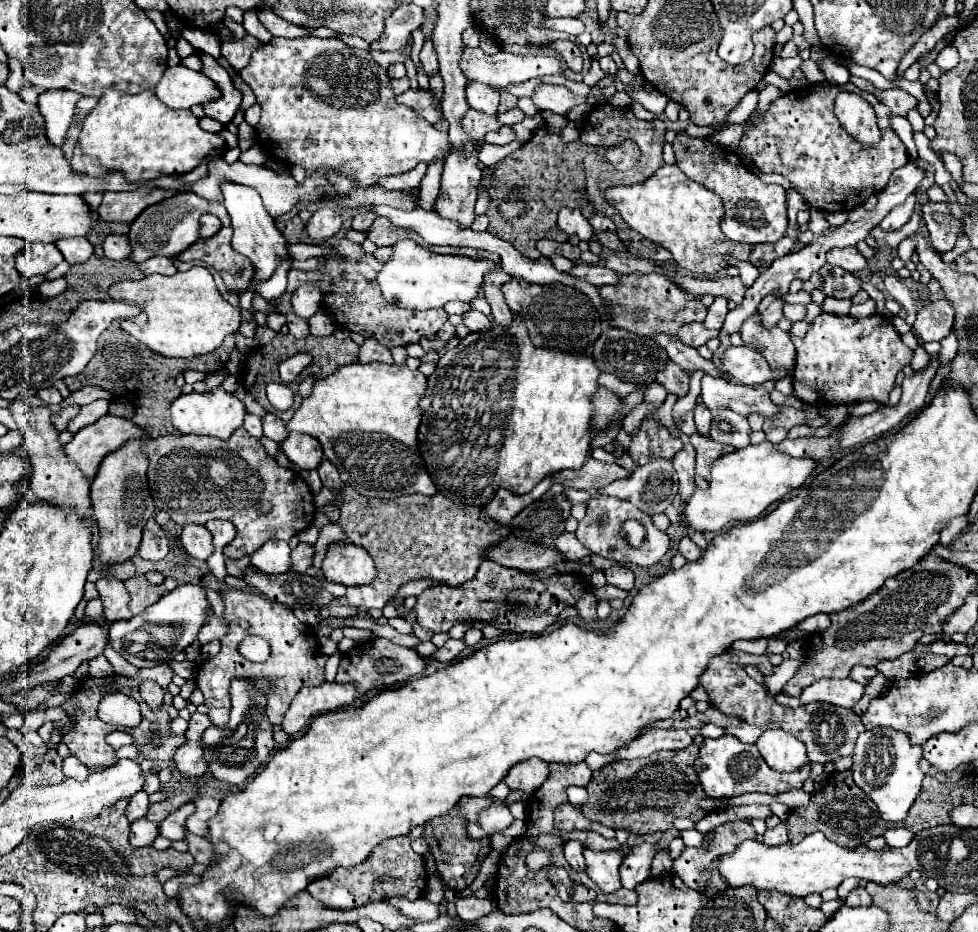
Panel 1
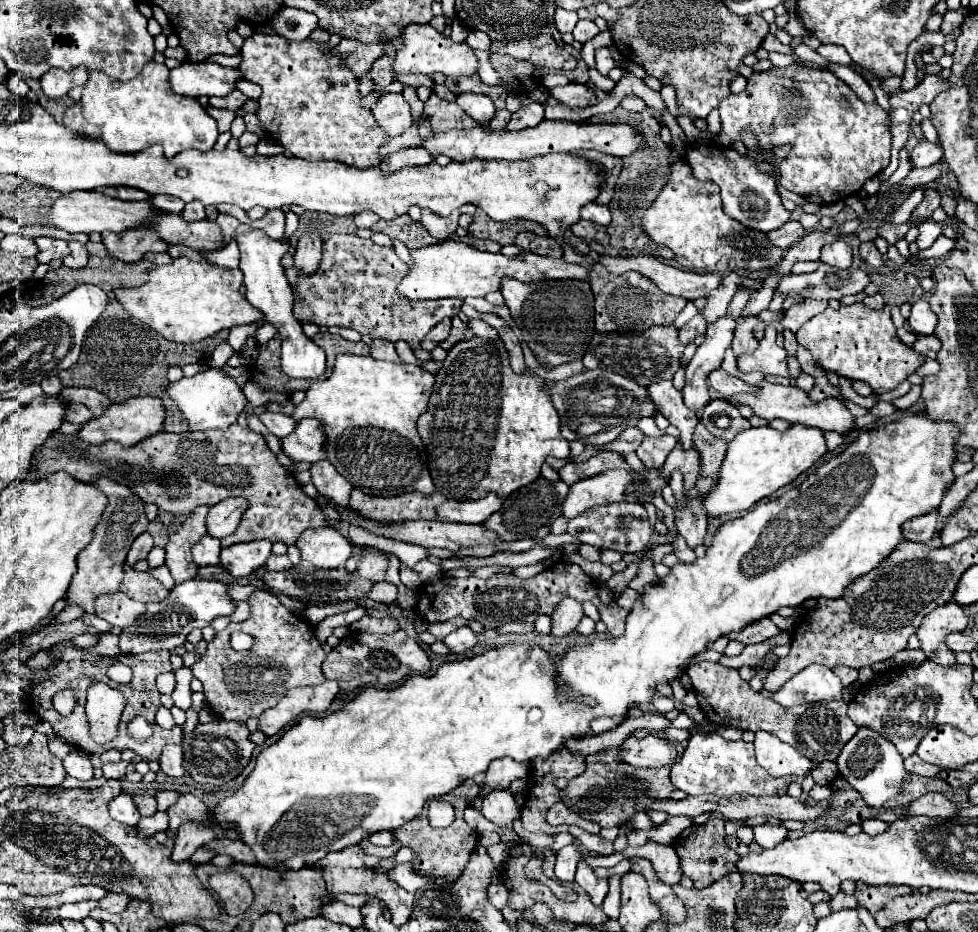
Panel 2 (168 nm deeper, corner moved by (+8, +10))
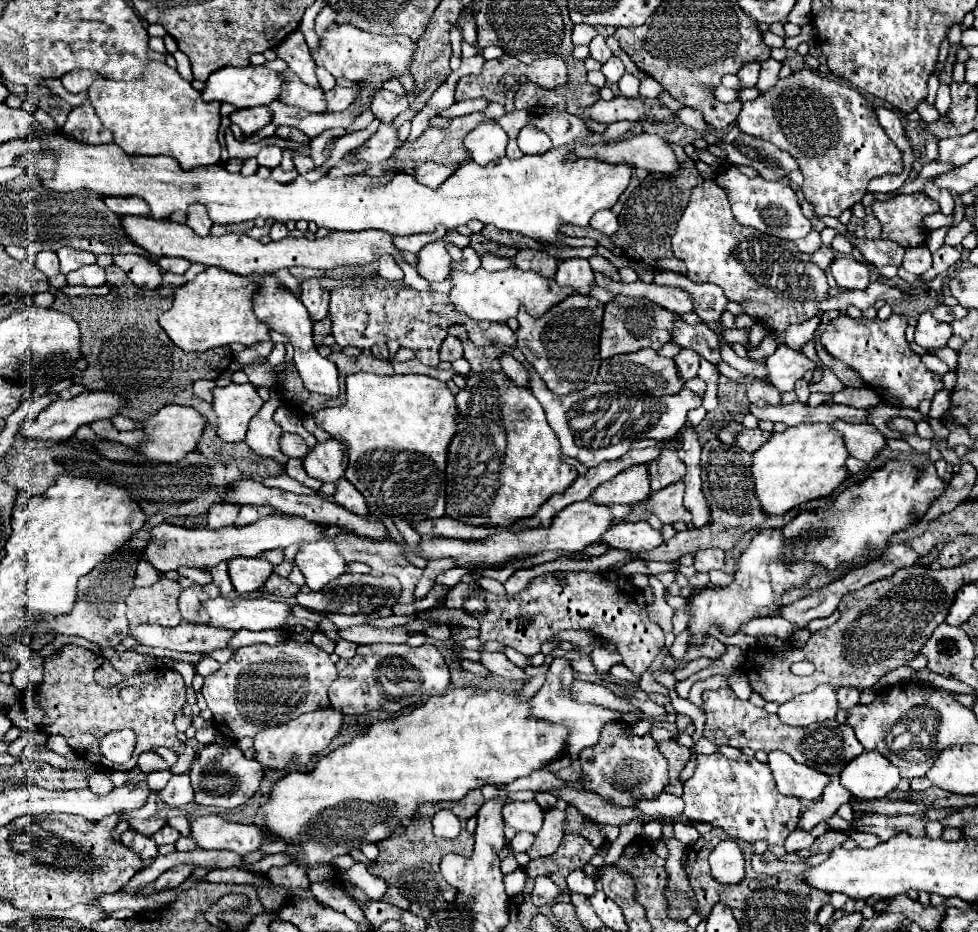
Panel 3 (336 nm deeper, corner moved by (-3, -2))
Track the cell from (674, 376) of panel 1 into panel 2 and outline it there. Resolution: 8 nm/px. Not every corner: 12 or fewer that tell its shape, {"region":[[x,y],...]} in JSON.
{"region":[[672,380],[648,386],[680,442],[690,448],[698,416],[684,406]]}

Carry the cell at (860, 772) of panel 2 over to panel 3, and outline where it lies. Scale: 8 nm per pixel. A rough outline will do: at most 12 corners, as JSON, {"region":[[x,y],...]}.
{"region":[[863,752],[839,774],[861,800],[895,790],[899,768]]}

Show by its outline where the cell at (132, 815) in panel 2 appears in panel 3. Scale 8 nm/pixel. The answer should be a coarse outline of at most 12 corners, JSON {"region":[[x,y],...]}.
{"region":[[127,830],[123,844],[143,860],[145,868],[157,858],[153,838]]}

